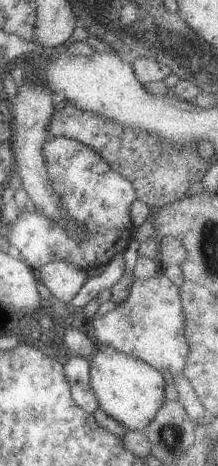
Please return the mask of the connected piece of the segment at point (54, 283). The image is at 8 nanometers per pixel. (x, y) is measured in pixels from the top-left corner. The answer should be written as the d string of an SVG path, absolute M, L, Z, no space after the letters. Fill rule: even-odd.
M63 260L47 262L36 272L40 283L48 288L50 294L67 305L94 273L79 269Z

